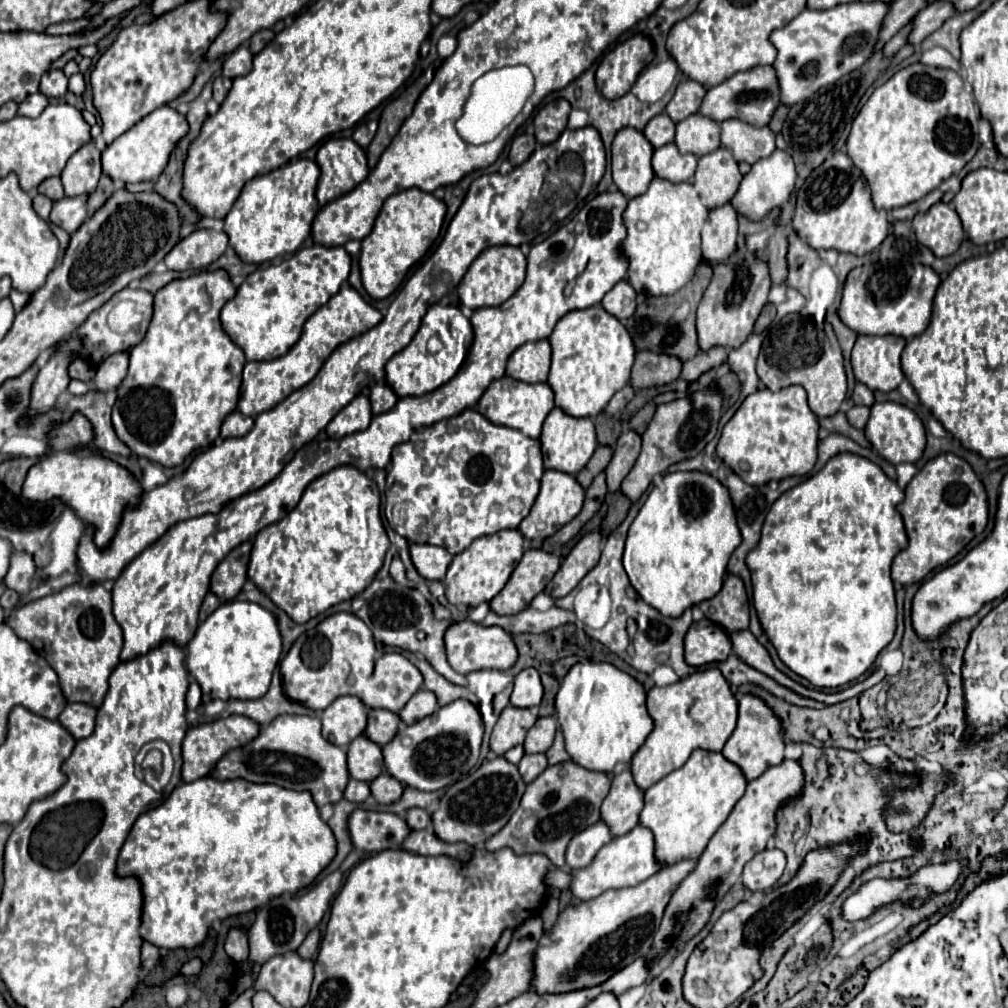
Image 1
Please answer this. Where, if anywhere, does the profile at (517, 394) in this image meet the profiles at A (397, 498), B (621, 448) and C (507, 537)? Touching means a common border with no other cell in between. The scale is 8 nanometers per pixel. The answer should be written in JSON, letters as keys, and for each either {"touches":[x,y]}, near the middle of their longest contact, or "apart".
{"A":{"touches":[504,426]},"B":"apart","C":"apart"}

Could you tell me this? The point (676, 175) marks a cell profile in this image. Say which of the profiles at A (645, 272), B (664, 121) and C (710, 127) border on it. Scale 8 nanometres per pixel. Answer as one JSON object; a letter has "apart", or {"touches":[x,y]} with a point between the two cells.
{"A":{"touches":[671,181]},"B":{"touches":[664,144]},"C":{"touches":[684,153]}}

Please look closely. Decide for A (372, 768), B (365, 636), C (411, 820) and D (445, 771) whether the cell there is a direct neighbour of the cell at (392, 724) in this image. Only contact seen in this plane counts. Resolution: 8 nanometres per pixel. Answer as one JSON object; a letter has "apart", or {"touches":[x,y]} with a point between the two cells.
{"A":{"touches":[372,740]},"B":{"touches":[383,708]},"C":"apart","D":{"touches":[392,736]}}

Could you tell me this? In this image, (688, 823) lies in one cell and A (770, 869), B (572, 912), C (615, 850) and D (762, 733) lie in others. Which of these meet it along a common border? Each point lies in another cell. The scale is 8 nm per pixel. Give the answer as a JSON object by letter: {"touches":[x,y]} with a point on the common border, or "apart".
{"A":"apart","B":{"touches":[678,862]},"C":{"touches":[652,843]},"D":{"touches":[734,764]}}

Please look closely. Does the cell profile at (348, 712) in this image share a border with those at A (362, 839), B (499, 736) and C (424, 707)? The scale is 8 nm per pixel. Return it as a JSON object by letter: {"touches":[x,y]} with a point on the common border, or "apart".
{"A":"apart","B":"apart","C":"apart"}

